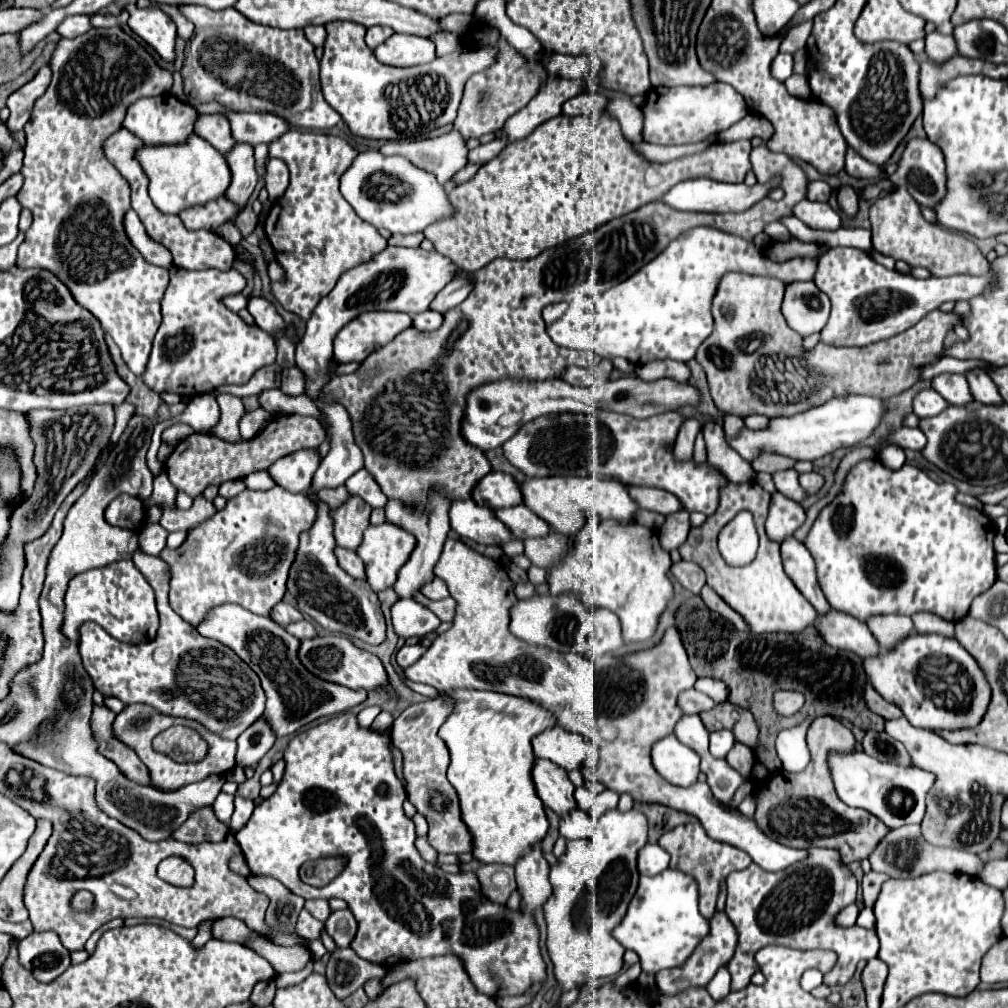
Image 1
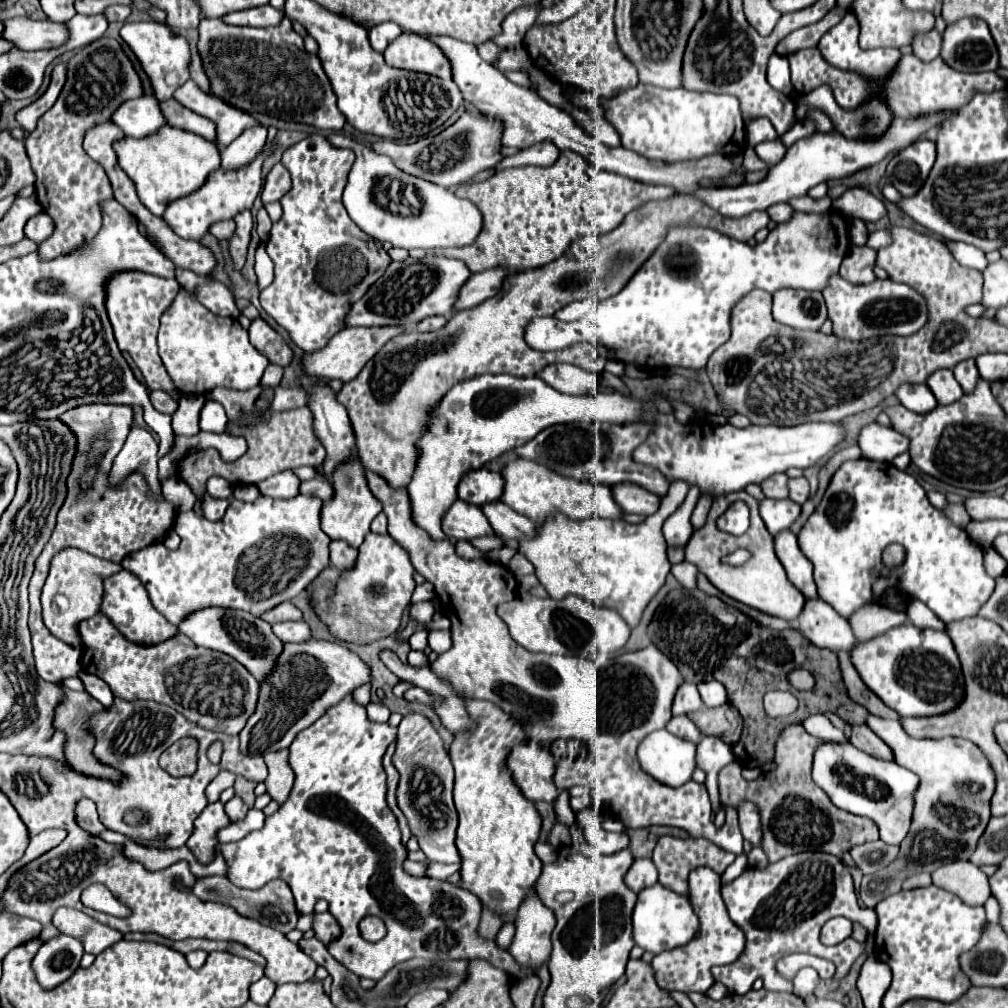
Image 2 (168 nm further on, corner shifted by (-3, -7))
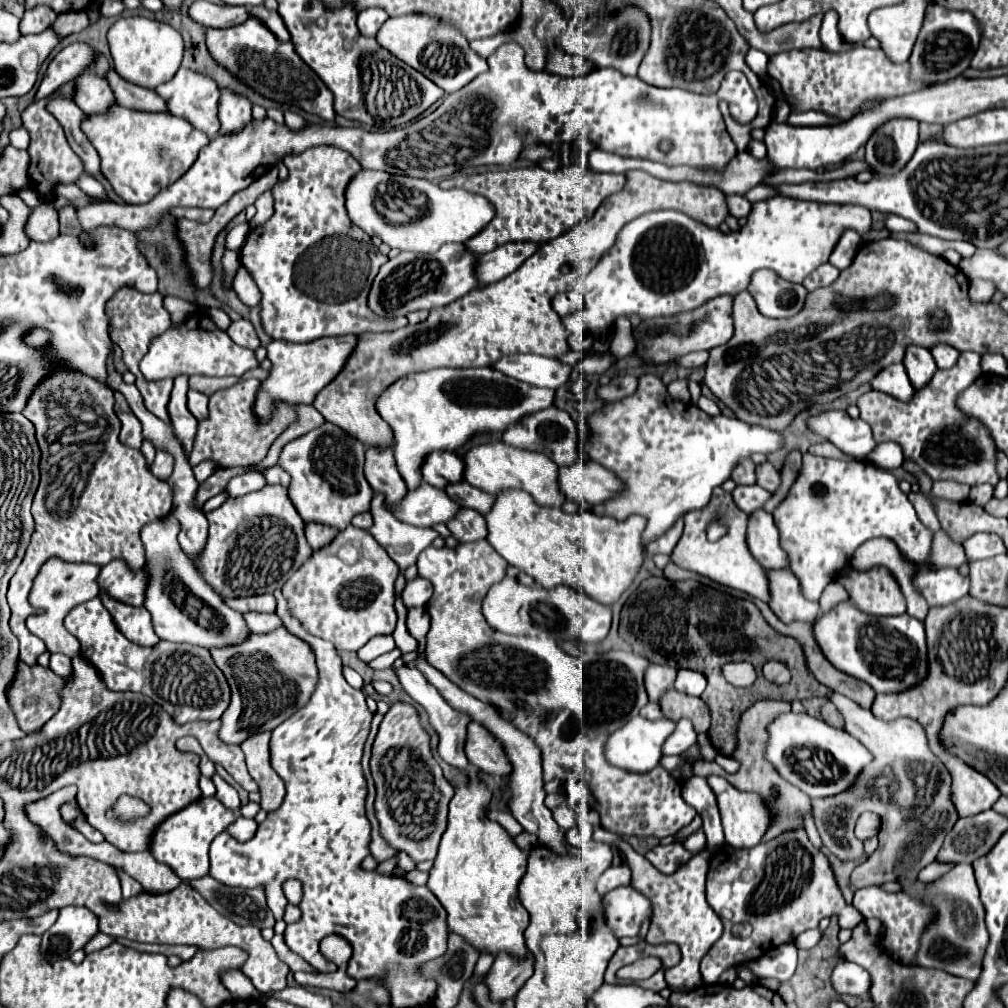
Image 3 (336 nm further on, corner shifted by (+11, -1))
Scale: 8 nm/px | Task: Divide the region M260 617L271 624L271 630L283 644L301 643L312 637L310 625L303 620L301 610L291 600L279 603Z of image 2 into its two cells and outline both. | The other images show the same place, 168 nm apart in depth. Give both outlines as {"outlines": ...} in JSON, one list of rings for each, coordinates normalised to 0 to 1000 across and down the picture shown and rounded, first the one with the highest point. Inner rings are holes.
{"outlines":[[[[289,595],[277,598],[277,600],[270,602],[270,604],[261,608],[258,612],[267,619],[301,615],[299,605],[297,605],[293,599],[291,600]]],[[[302,615],[283,616],[278,618],[270,618],[269,625],[273,628],[276,634],[284,638],[299,638],[309,633],[309,624],[306,618]]]]}

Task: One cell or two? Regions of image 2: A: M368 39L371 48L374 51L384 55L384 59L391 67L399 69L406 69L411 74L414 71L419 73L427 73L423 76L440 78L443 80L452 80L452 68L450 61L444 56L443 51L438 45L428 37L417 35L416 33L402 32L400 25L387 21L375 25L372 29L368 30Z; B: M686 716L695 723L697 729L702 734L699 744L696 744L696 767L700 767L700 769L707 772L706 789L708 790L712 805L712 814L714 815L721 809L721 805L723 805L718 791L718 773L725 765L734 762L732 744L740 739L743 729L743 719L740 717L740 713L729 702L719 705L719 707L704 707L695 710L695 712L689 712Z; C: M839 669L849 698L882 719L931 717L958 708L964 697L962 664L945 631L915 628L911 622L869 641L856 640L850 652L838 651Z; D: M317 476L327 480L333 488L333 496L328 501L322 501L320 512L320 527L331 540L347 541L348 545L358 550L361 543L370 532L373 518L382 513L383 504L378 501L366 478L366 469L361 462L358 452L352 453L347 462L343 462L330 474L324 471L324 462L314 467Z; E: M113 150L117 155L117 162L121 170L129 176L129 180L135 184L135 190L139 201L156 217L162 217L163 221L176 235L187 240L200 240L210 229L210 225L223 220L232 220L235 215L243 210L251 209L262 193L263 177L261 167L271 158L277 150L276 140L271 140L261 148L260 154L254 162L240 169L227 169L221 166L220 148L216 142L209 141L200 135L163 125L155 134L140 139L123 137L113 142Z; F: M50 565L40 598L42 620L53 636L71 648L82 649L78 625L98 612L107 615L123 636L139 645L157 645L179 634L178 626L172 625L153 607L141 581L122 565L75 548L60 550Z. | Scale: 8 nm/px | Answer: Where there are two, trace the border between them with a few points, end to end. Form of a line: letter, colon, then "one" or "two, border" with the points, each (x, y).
A: two, border (401, 31), (391, 42), (382, 53)
B: two, border (702, 736), (710, 734), (731, 744)
C: two, border (850, 652), (850, 661), (861, 679), (900, 716)
D: one
E: two, border (220, 165), (196, 191), (173, 200), (164, 209), (162, 216)
F: two, border (123, 569), (108, 576), (102, 582), (103, 590), (100, 611)

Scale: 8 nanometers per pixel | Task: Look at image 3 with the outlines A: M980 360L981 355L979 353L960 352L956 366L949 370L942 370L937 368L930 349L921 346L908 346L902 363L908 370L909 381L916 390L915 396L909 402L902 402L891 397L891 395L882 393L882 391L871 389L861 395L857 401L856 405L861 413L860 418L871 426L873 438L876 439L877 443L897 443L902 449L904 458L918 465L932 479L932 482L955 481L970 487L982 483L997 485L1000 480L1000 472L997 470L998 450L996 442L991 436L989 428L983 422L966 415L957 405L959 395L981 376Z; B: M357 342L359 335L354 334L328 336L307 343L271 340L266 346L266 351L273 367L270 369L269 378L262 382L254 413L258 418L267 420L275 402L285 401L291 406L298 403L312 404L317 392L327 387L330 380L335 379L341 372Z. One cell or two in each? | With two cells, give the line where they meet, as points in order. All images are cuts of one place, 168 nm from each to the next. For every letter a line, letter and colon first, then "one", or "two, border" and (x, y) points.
A: two, border (938, 369), (932, 379), (922, 389), (916, 390)
B: one

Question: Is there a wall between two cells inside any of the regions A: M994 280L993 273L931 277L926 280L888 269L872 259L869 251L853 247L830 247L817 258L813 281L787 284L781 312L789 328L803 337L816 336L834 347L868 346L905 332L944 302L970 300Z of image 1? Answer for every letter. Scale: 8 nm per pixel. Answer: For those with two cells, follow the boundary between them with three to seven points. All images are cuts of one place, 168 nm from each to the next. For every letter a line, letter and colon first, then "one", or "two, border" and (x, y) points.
A: two, border (813, 281), (830, 301), (827, 322), (817, 334)

